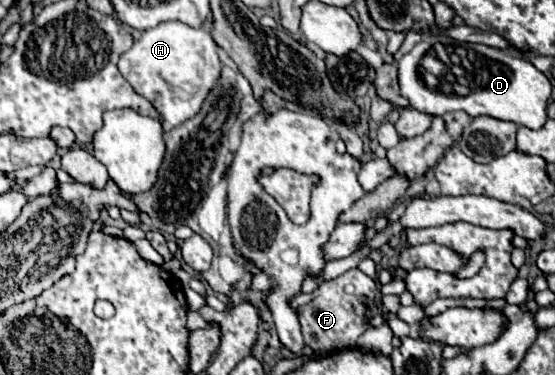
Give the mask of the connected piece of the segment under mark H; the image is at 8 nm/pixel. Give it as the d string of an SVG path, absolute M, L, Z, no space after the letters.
M162 22L156 28L144 30L142 36L126 52L122 52L118 68L130 86L154 104L164 130L176 128L200 110L222 70L216 54L216 42L210 32L190 28L182 22Z

